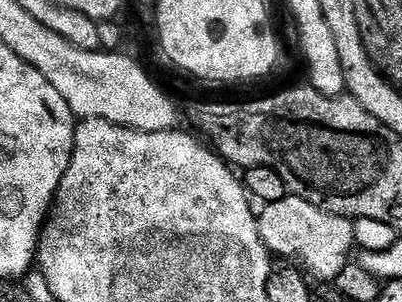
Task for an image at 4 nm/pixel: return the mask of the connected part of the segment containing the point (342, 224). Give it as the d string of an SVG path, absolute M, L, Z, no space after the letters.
M289 193L284 201L267 203L261 210L257 216L258 232L267 249L275 256L297 260L315 280L318 278L333 281L340 269L344 269L344 265L351 262L350 250L355 250L356 247L355 224L343 215L328 213L304 201L299 195Z

